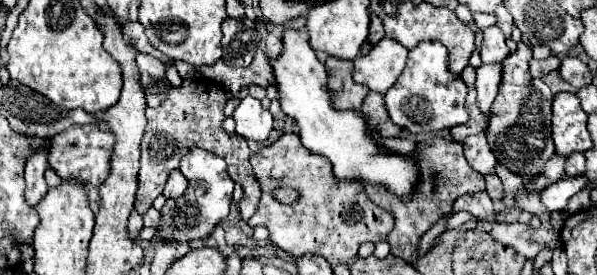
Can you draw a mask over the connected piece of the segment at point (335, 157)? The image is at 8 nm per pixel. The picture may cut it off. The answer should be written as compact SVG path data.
M285 31L283 47L285 47L283 55L273 61L273 73L277 79L281 109L297 121L299 137L301 137L303 145L311 153L327 157L333 165L333 175L339 181L357 181L363 185L379 185L379 187L385 187L387 191L393 191L393 195L397 195L397 197L409 197L419 183L419 163L417 163L415 155L411 155L411 153L405 155L405 153L391 151L391 149L379 145L377 139L373 137L373 129L363 119L363 115L359 115L359 111L335 111L333 109L333 103L331 103L333 91L327 87L327 67L315 57L305 31Z

